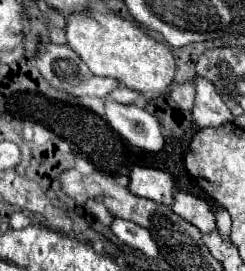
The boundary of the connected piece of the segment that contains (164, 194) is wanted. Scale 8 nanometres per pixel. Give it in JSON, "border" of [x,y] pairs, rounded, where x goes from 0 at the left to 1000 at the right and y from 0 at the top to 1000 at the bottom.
{"border":[[[547,616],[531,646],[531,712],[563,727],[596,727],[612,742],[645,742],[661,756],[702,756],[710,749],[710,712],[718,712],[718,675],[694,638],[653,631],[653,624],[612,624],[612,616]]]}

